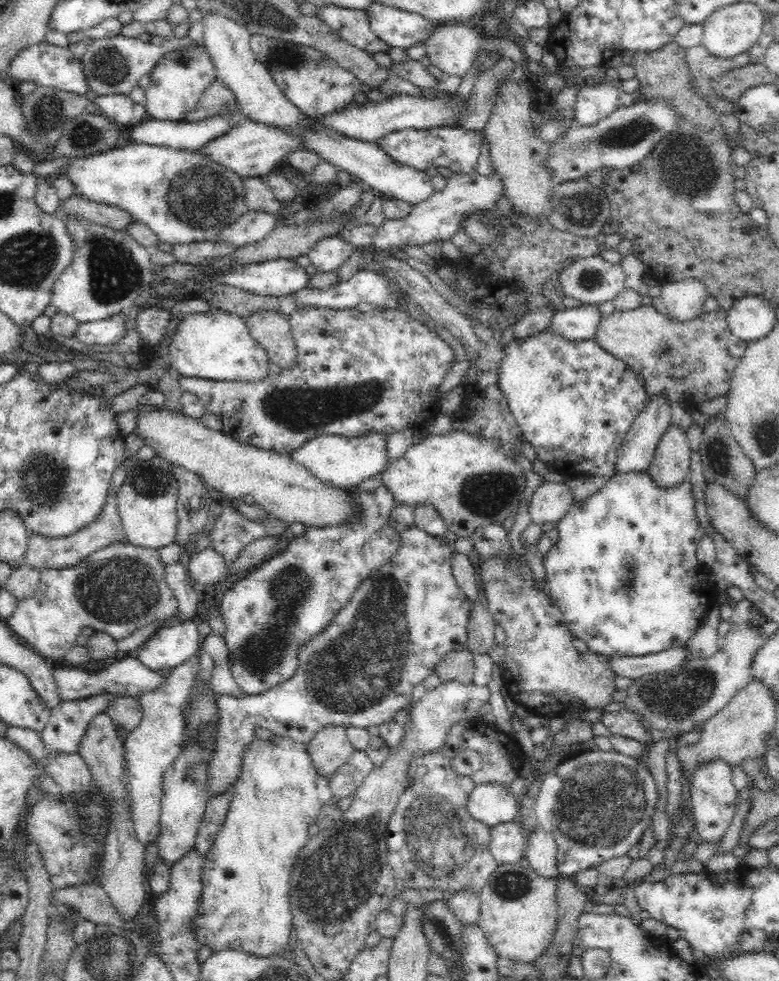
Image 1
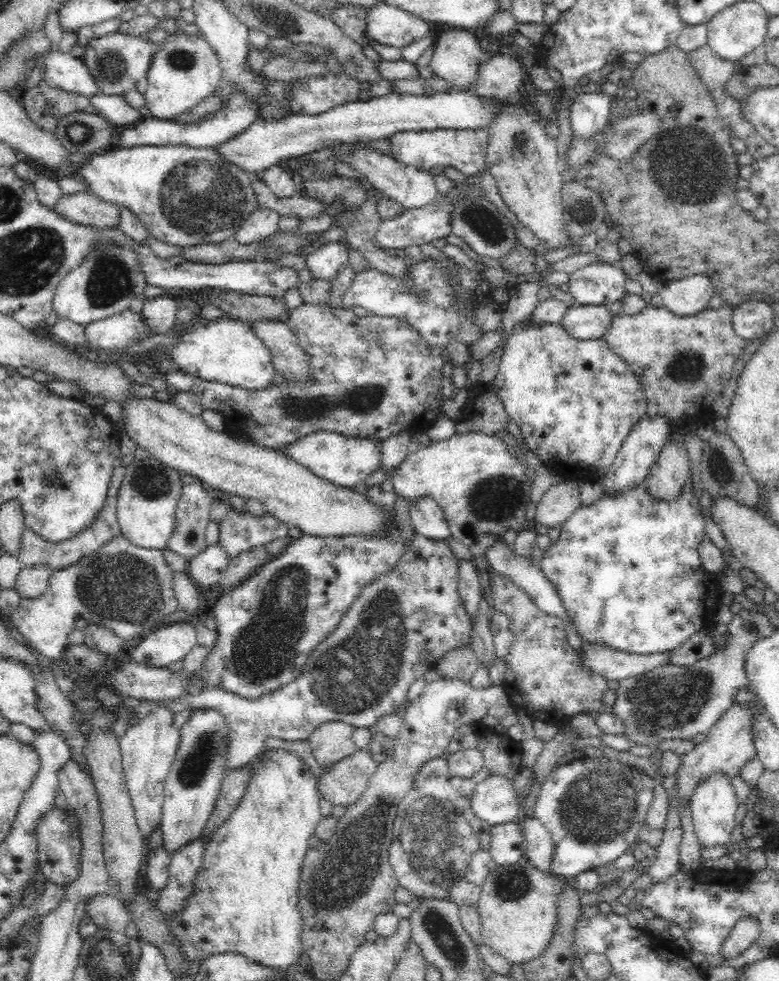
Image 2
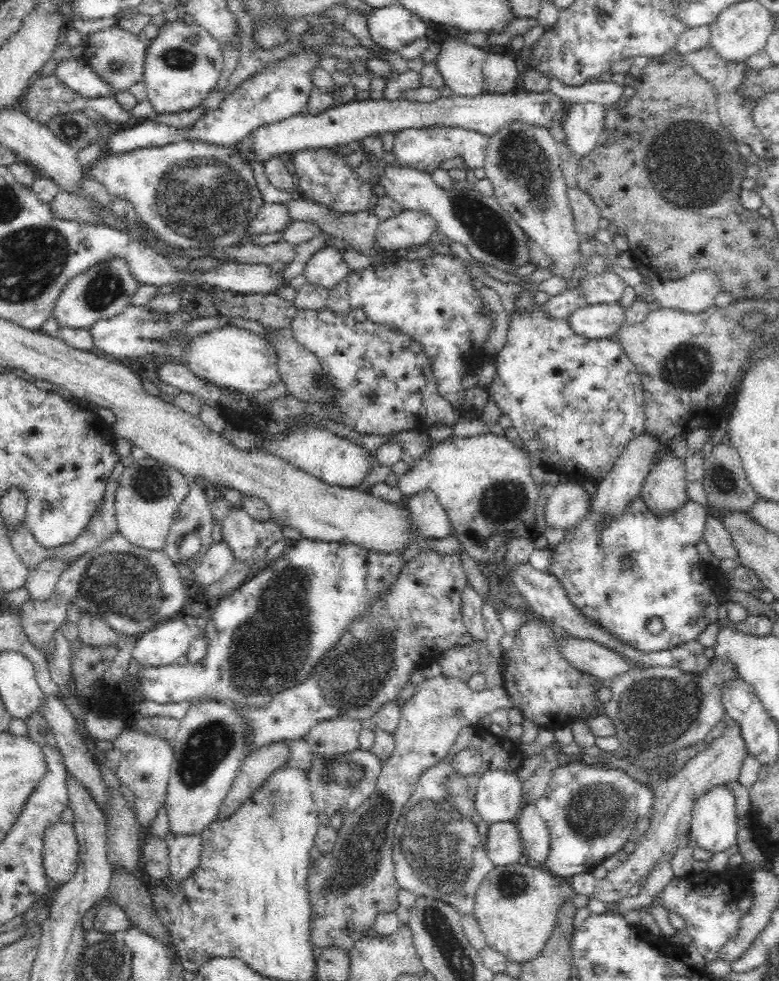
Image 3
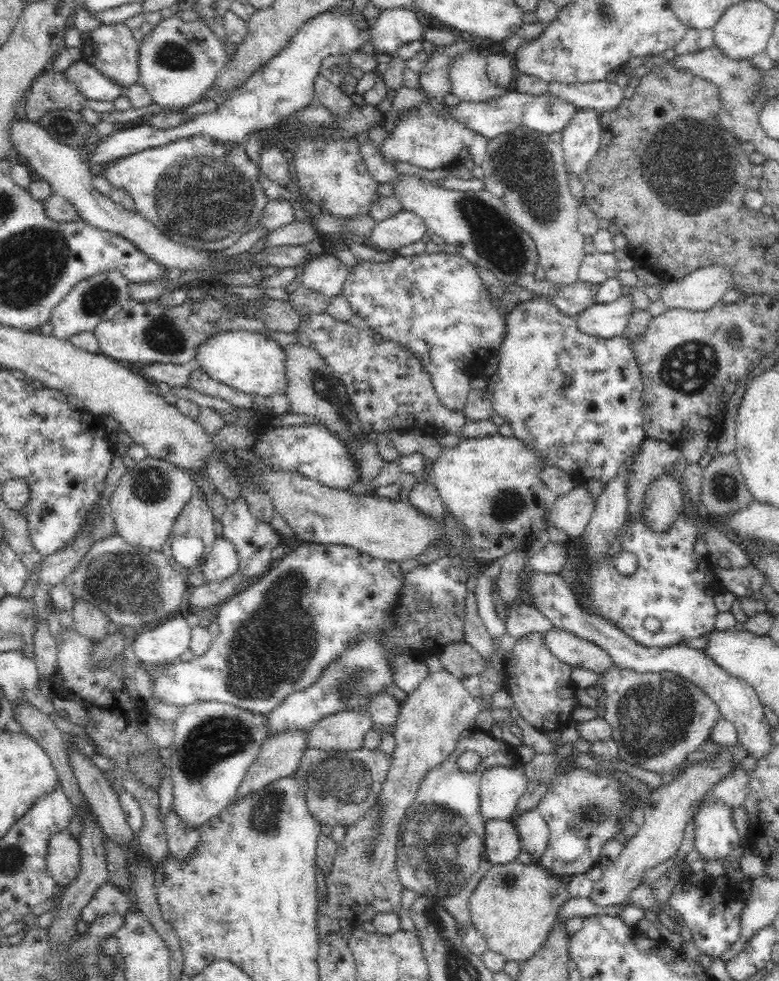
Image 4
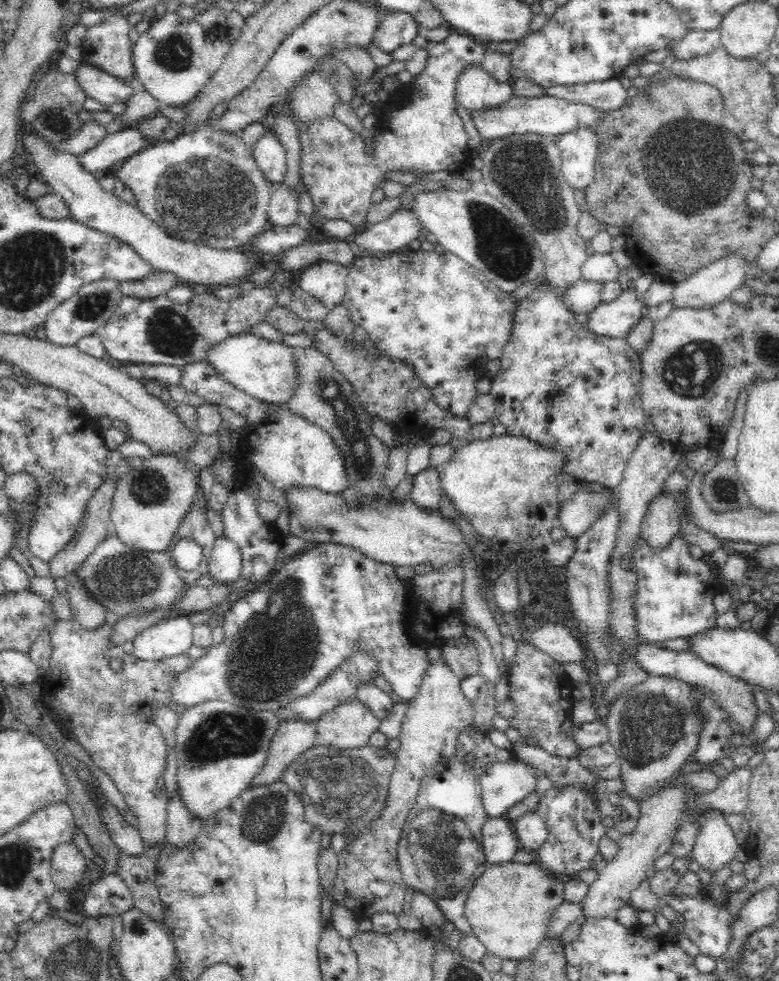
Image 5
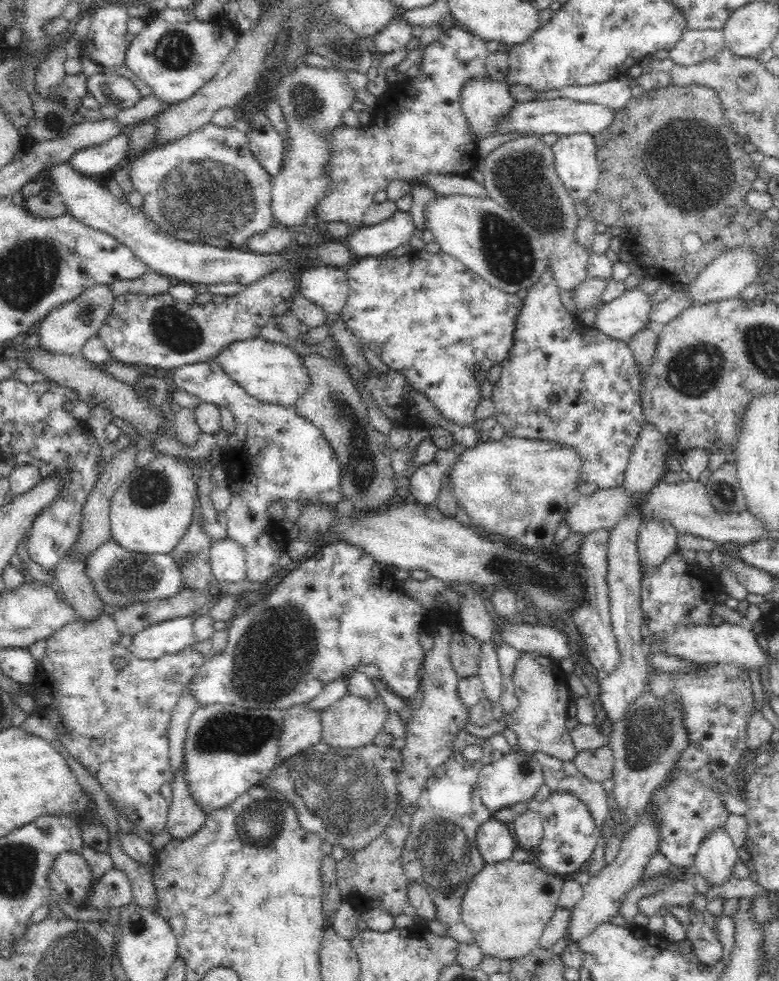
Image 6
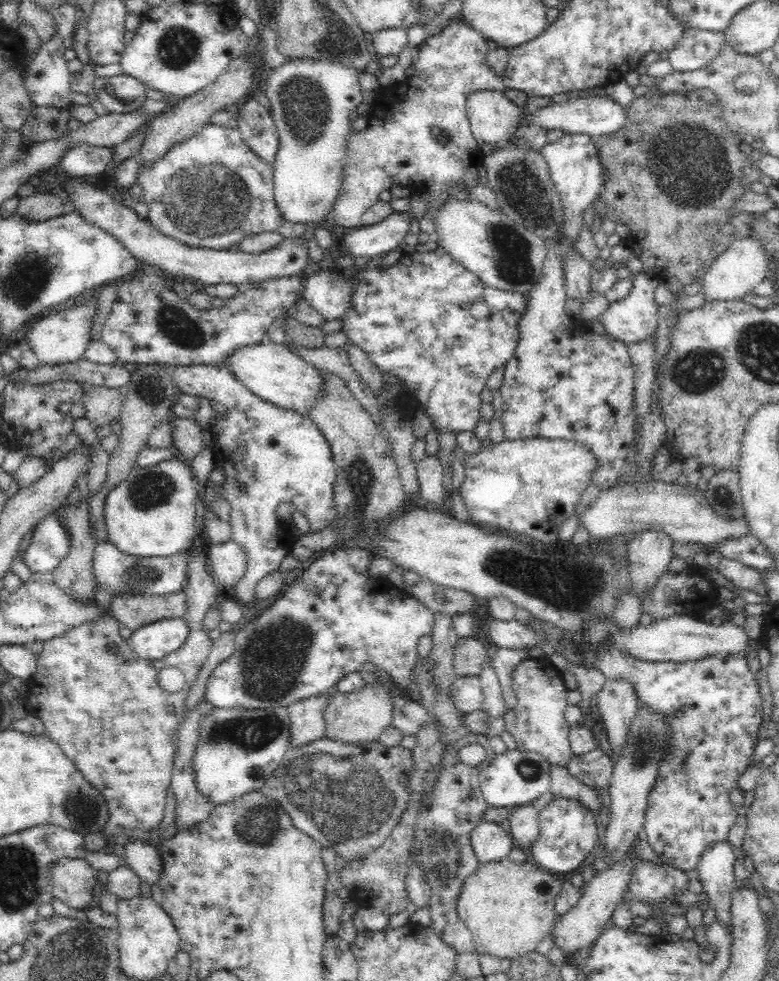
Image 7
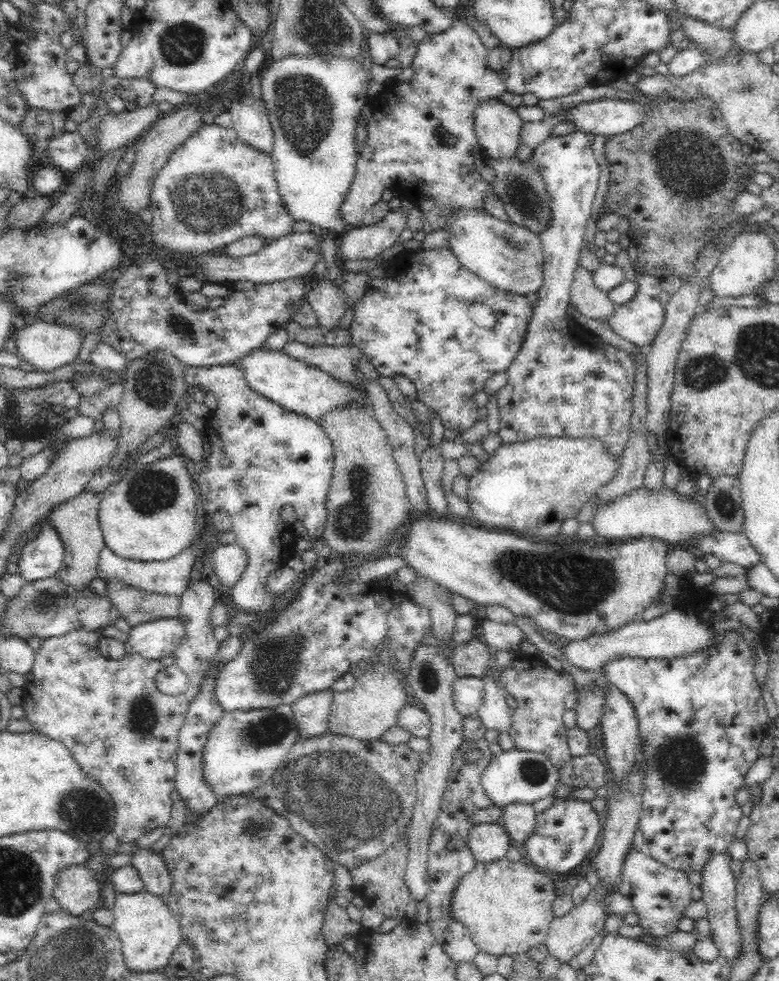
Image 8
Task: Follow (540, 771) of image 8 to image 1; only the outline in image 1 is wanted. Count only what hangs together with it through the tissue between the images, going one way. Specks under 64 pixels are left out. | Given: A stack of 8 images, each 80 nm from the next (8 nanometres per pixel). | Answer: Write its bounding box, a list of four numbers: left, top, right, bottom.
[467,782,519,827]

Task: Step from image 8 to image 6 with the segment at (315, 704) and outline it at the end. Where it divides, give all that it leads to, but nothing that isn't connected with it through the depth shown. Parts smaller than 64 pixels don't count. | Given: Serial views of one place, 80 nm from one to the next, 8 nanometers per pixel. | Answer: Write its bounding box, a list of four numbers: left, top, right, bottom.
[277,702,322,763]

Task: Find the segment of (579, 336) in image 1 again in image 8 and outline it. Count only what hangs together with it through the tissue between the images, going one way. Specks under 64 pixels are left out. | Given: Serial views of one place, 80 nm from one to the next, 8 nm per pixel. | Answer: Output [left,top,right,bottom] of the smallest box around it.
[609,274,665,348]

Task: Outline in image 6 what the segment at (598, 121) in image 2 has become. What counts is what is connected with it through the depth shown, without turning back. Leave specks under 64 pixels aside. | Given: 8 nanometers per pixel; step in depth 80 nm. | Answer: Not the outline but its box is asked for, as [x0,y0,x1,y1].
[550,134,600,205]

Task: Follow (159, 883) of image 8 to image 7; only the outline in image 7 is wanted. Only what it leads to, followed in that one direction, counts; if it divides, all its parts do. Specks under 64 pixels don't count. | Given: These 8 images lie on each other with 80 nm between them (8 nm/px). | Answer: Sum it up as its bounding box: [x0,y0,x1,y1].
[124,840,162,888]

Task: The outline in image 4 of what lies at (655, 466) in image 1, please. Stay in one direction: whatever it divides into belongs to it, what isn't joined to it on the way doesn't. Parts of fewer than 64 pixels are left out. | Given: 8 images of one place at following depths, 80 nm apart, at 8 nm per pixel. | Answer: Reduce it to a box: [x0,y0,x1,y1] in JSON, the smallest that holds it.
[643,476,683,533]

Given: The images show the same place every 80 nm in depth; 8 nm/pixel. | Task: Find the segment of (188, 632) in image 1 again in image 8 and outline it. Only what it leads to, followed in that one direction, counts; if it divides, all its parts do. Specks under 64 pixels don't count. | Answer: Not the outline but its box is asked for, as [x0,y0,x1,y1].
[127,617,184,659]

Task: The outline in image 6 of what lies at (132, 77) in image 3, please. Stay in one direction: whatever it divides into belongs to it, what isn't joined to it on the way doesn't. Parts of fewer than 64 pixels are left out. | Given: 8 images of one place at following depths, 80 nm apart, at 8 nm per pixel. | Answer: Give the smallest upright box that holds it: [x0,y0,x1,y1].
[83,3,129,66]

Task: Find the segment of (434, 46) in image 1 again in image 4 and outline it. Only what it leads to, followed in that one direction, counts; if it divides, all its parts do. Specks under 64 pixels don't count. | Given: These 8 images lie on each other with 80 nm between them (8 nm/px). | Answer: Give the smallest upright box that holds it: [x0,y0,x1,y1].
[449,51,511,102]

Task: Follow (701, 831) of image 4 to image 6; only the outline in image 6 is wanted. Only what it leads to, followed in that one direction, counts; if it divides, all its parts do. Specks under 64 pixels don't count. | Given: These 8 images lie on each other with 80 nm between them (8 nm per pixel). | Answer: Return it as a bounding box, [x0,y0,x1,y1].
[694,830,740,887]

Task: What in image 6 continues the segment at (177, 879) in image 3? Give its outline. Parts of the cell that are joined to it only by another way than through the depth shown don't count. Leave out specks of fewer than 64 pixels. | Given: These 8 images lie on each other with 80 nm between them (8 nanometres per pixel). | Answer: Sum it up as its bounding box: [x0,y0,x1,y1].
[166,760,208,840]

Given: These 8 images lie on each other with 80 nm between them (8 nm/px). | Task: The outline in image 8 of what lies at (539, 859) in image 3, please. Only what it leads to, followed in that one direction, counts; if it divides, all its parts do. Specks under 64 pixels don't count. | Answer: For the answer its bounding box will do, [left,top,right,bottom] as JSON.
[500,802,536,845]

